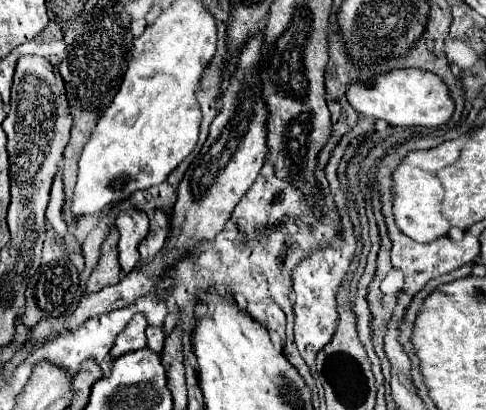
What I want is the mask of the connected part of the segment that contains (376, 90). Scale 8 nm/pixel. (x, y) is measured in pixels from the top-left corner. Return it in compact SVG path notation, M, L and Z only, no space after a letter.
M399 69L379 75L371 87L351 85L347 89L347 99L363 117L385 119L399 127L439 127L447 123L455 111L455 101L445 81L439 75L421 69Z

